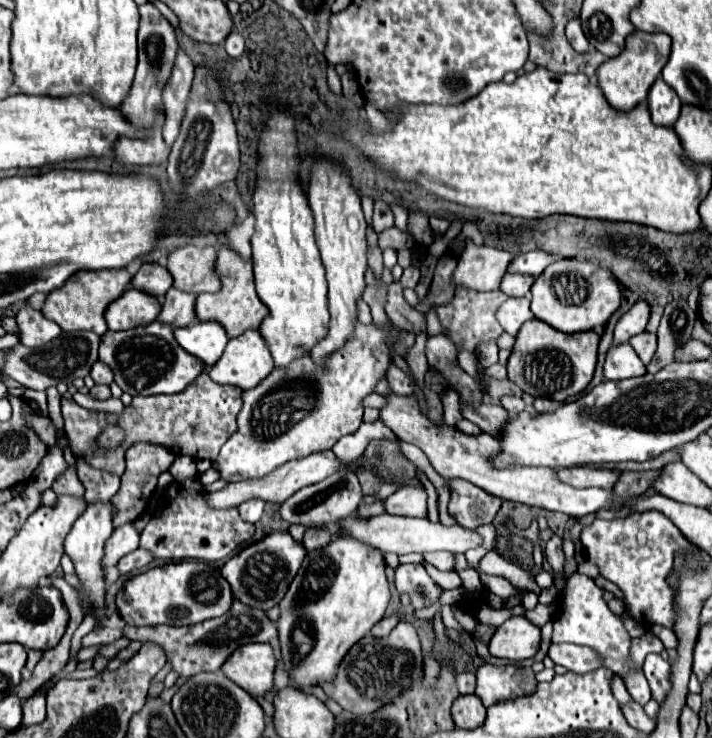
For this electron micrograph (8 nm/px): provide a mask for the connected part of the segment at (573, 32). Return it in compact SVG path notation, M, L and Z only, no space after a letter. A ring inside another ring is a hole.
M570 20L570 22L568 22L568 26L566 26L566 36L568 36L568 40L570 40L570 44L572 44L572 48L574 48L576 52L582 52L582 54L588 52L588 40L586 40L586 36L584 36L578 20Z

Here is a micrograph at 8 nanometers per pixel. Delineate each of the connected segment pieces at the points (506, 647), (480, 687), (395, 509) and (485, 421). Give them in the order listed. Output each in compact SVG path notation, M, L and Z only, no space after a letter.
M514 616L496 628L488 650L496 658L522 662L532 658L540 648L540 628L524 616Z
M482 664L476 672L476 678L476 696L482 700L486 708L510 698L530 696L538 684L532 668L516 664Z
M404 486L396 494L384 500L386 512L390 514L402 514L402 516L416 516L426 518L428 516L428 494L420 486Z
M482 404L480 408L468 406L462 410L462 416L478 424L484 432L488 432L494 438L498 438L504 432L502 428L508 424L508 412L496 404Z

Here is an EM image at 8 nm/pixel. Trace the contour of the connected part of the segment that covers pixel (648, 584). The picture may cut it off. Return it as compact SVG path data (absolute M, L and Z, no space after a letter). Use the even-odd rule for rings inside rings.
M648 510L648 512L640 512L634 516L628 516L624 520L616 518L616 520L594 520L594 524L590 528L586 528L580 536L588 560L594 562L600 568L600 574L614 582L622 594L626 604L630 606L630 616L636 624L660 624L666 628L674 626L674 592L670 592L670 586L666 586L666 576L674 570L674 552L686 552L690 548L690 542L684 534L680 534L680 530L674 526L674 522L670 522L662 512L658 510Z

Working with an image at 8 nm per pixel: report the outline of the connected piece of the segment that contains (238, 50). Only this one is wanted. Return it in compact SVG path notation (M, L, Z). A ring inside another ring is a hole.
M234 30L234 32L226 38L224 48L226 48L226 52L228 52L230 58L240 58L242 52L244 52L244 38Z

